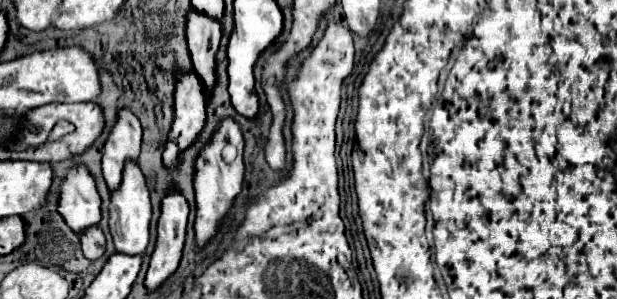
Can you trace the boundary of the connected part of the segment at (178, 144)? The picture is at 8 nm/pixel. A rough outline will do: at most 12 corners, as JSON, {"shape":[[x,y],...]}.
{"shape":[[194,72],[178,78],[164,166],[176,168],[206,126]]}

